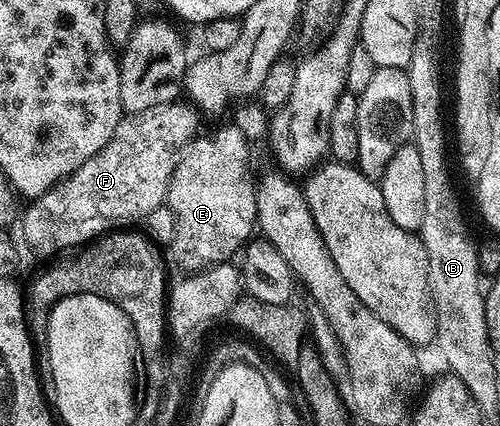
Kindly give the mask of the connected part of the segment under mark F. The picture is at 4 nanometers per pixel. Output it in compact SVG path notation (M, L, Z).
M182 100L155 106L142 114L121 118L111 140L98 153L87 158L72 174L57 182L45 194L27 203L28 211L20 222L20 230L24 233L23 245L28 245L40 254L56 256L61 252L71 251L71 246L83 247L117 228L131 227L131 222L143 223L146 212L154 212L154 208L165 205L170 176L178 164L180 154L187 148L188 143L197 137L196 118L198 119L197 111Z

